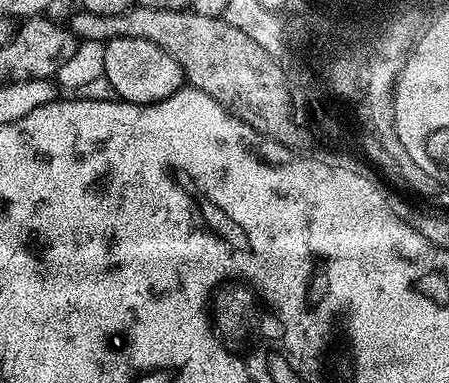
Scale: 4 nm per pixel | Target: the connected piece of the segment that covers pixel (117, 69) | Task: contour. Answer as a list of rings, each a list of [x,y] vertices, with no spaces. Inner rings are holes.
[[[121,37],[105,42],[103,49],[106,50],[102,53],[101,76],[112,83],[115,94],[123,101],[131,101],[134,105],[154,105],[183,88],[184,66],[148,39]]]

